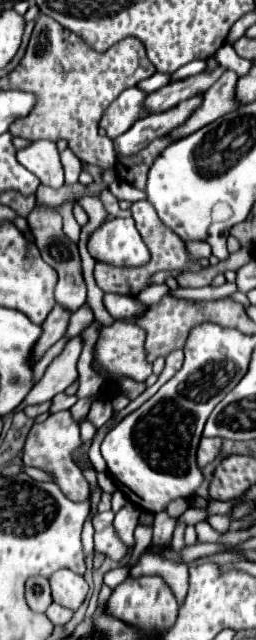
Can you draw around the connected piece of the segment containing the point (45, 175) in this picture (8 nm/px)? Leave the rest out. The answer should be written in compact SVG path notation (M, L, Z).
M37 140L29 148L17 152L17 160L31 170L41 184L52 188L63 186L63 164L59 160L59 152L55 142Z

